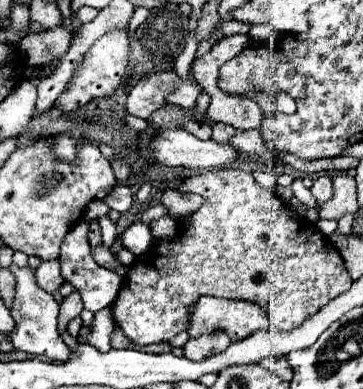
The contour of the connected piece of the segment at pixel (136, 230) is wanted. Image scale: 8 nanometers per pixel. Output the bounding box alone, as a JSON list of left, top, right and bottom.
[121,223,153,257]

